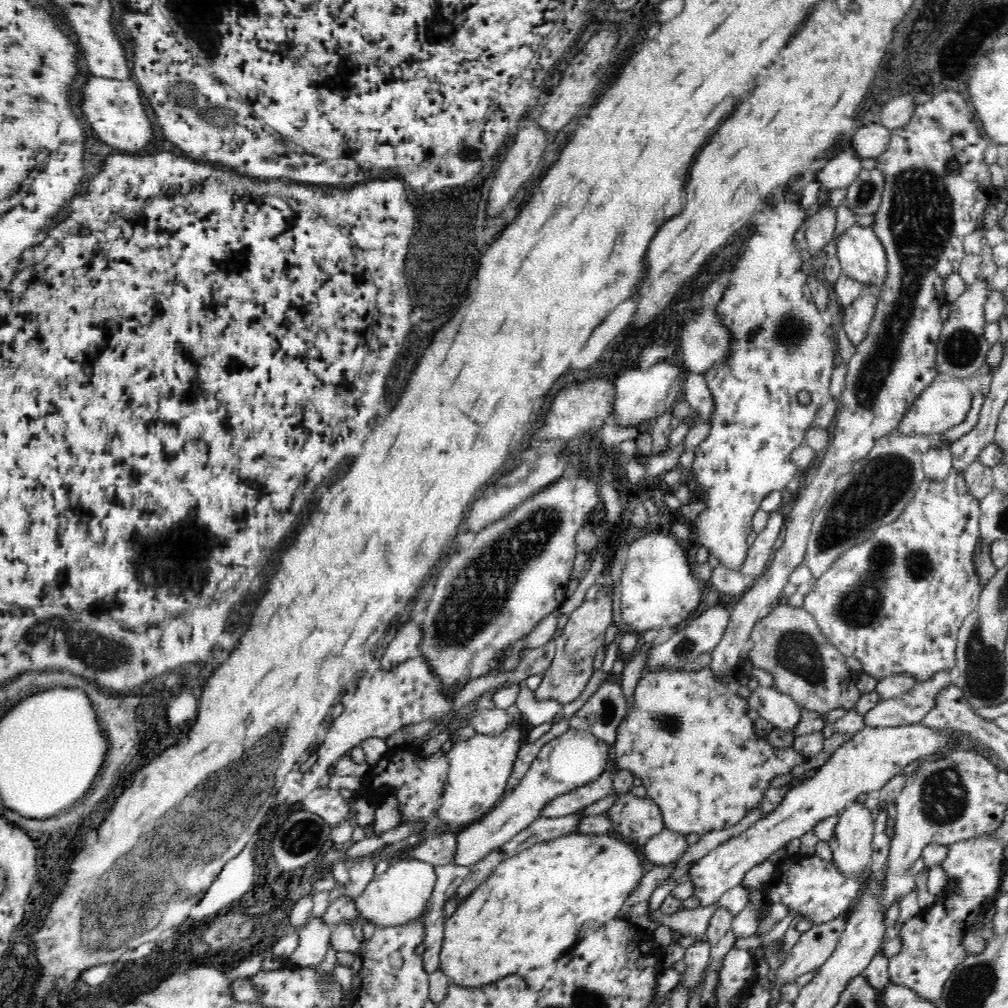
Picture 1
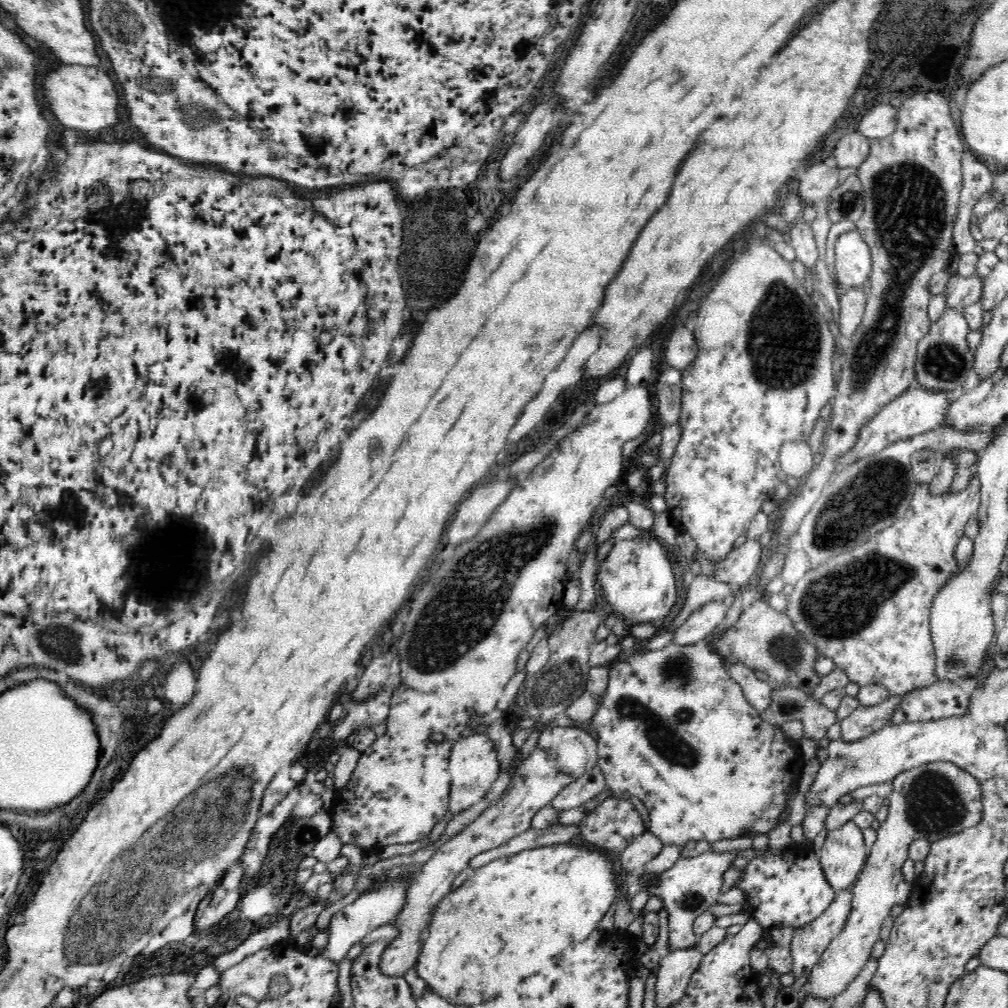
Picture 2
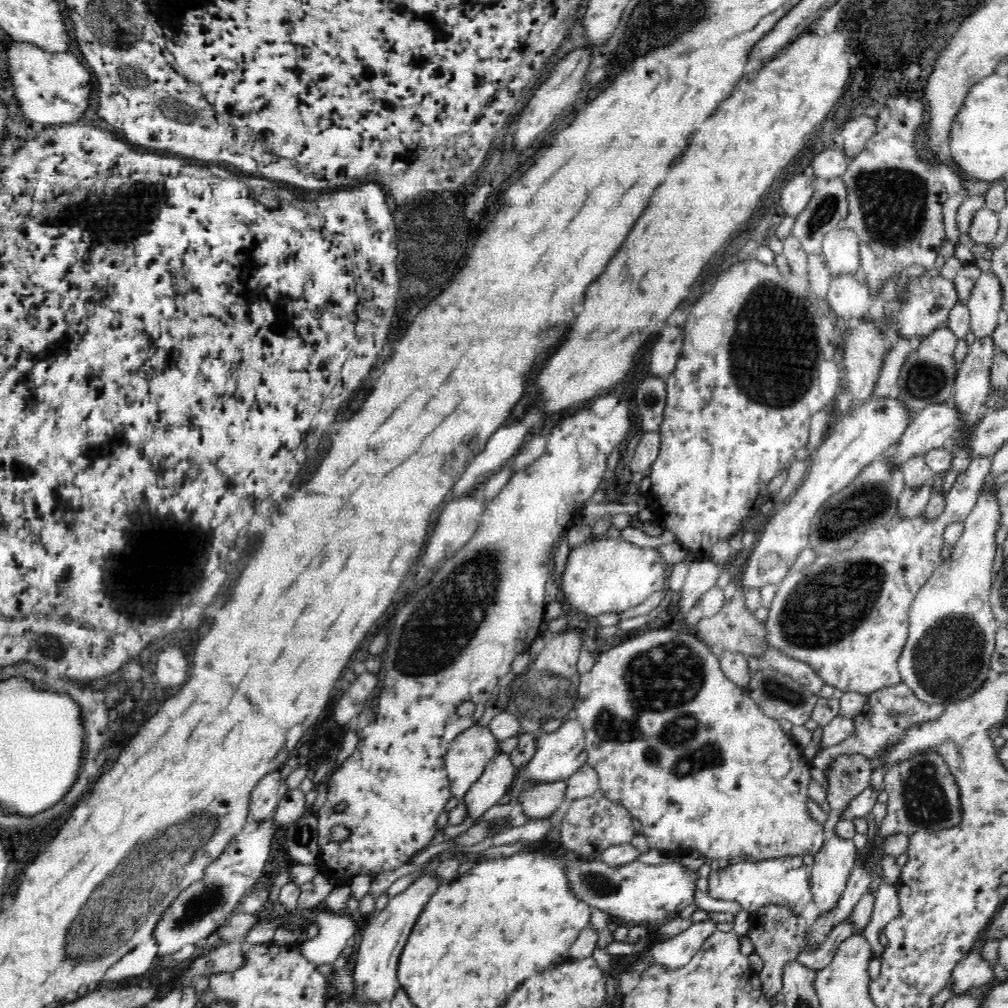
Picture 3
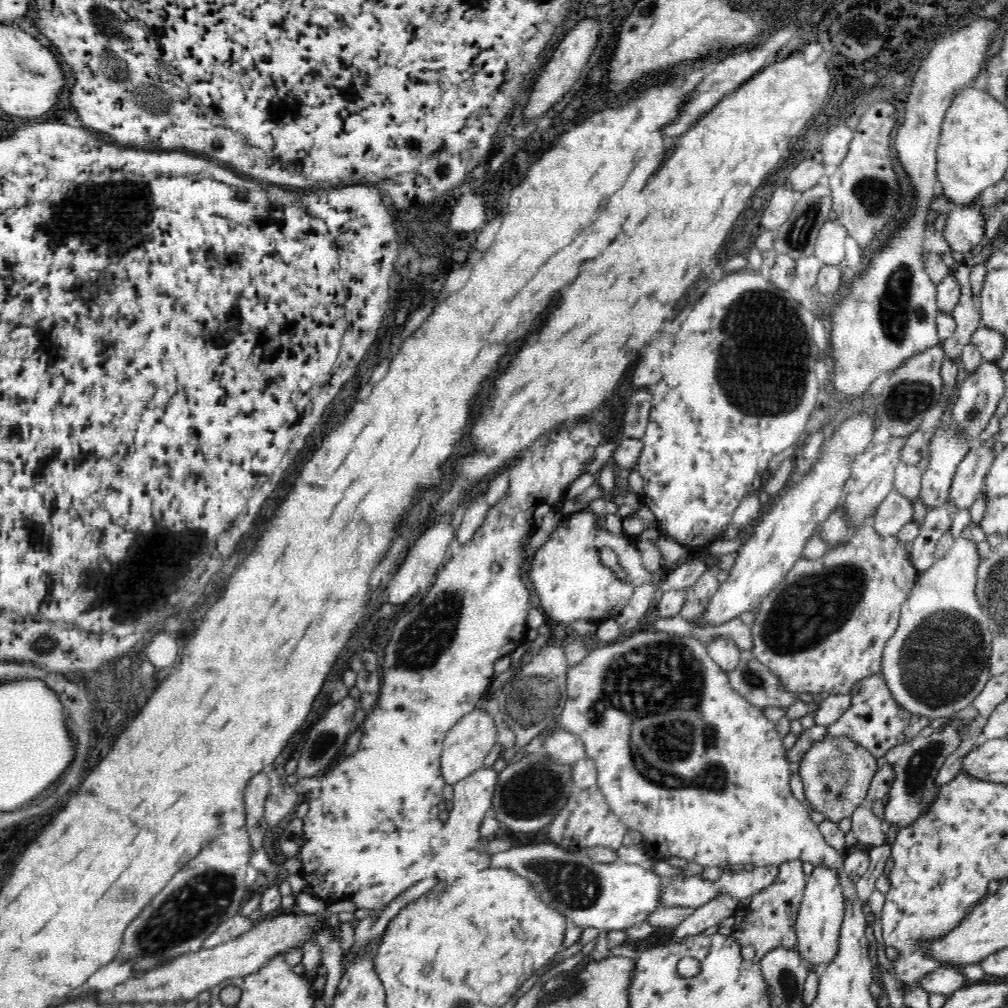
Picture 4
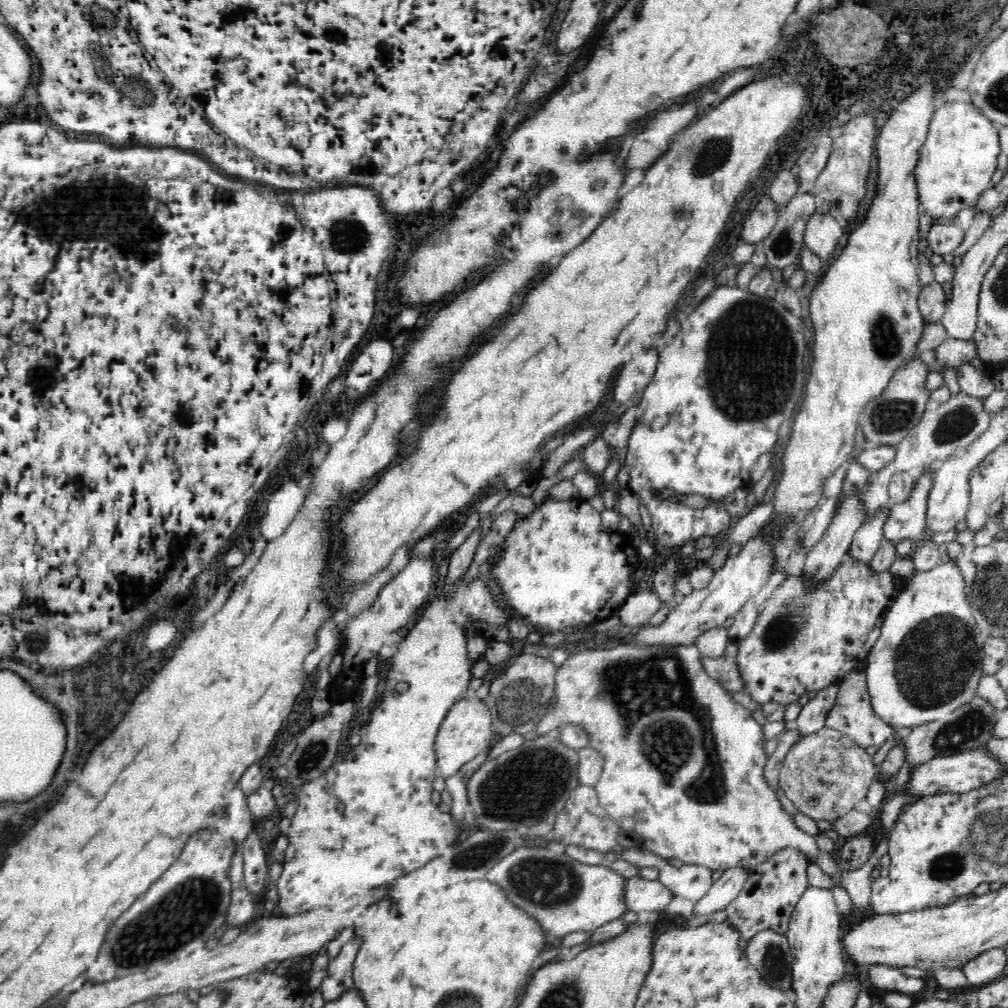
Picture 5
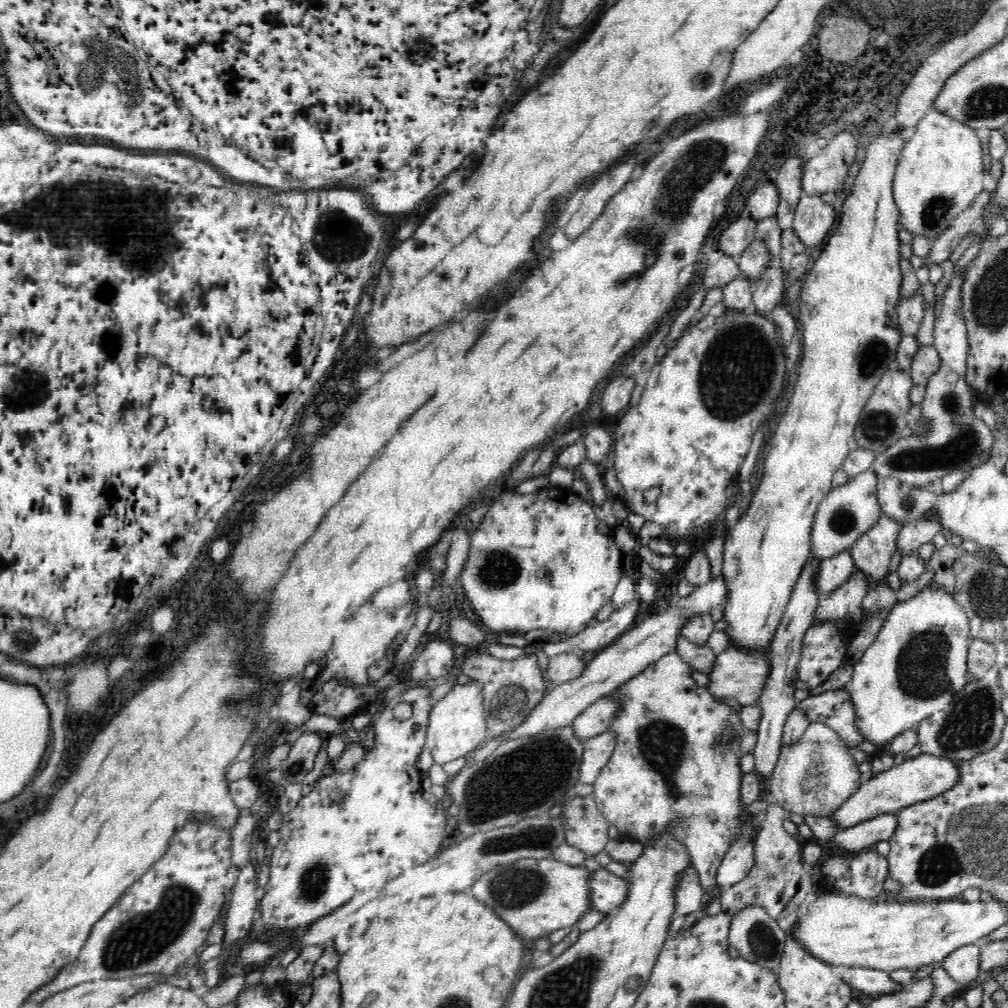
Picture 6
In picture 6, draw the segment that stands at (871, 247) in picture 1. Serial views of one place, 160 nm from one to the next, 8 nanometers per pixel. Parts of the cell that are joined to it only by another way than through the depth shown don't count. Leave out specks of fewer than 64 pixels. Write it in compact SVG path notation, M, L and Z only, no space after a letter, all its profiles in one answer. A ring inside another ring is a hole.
M805 195L797 202L793 231L808 249L822 244L827 238L836 222L834 211L830 203L820 199L820 196Z

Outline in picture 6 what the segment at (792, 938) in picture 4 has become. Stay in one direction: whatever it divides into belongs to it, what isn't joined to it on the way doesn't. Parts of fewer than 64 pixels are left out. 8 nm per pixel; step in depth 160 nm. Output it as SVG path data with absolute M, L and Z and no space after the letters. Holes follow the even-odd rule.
M776 802L769 807L764 820L760 821L758 843L755 844L755 864L747 873L746 878L721 893L722 913L736 914L738 910L744 910L746 905L758 904L766 910L770 918L776 921L784 920L796 914L796 910L800 908L800 902L804 902L804 898L816 890L810 870L805 868L800 858L802 842L791 841L790 835L782 825L788 816L787 813Z

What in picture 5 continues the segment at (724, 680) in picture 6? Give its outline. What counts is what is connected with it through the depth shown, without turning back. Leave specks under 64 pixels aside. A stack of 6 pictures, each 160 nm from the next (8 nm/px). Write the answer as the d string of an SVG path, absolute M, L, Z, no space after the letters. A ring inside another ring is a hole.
M845 558L840 566L820 584L817 584L813 591L810 591L806 585L804 585L804 575L792 576L786 575L771 592L771 595L765 600L755 624L749 634L742 640L738 641L738 652L736 659L736 665L738 665L738 671L740 671L740 677L742 677L742 683L744 683L744 693L747 692L750 696L758 702L758 704L768 704L768 702L777 702L788 706L790 703L796 703L798 701L804 701L808 692L820 691L828 686L832 686L843 680L845 675L850 671L861 670L864 667L864 660L868 656L868 652L872 650L874 642L878 640L880 636L880 628L884 624L884 618L888 614L889 607L893 602L896 602L898 594L902 591L902 583L900 578L894 577L890 570L883 570L880 572L872 571L870 569L870 563L860 563L856 559Z

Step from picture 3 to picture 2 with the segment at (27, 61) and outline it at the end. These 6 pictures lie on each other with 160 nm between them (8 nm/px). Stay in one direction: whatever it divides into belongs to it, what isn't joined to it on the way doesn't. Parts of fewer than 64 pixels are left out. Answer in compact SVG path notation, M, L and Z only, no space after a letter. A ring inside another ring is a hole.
M61 63L44 76L42 90L54 118L68 128L88 136L104 136L120 124L120 96L114 80L104 70Z

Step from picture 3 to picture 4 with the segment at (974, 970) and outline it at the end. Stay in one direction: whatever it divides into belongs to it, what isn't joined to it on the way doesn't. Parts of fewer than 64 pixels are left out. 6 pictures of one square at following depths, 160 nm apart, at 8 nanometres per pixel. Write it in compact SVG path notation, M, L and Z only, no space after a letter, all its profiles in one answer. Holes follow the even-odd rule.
M942 966L930 974L926 974L924 978L920 978L920 986L929 994L942 994L946 998L950 994L954 994L956 990L960 990L968 986L970 982L966 979L966 975L962 973L962 969L956 966Z

